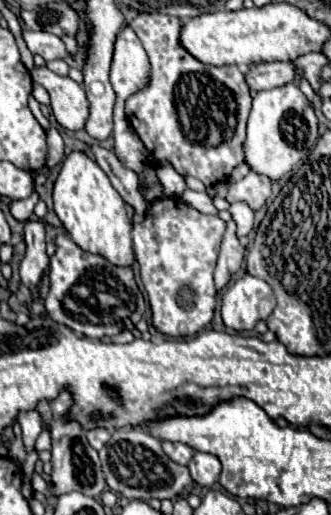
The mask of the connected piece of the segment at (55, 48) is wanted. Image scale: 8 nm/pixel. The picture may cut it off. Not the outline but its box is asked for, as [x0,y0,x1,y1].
[24,30,68,60]

